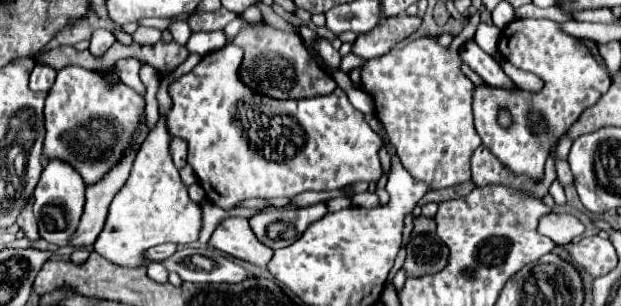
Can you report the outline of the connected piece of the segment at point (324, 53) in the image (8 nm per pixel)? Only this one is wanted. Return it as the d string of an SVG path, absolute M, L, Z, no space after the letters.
M319 38L315 44L315 48L318 54L332 69L339 70L341 55L332 47L328 40Z

